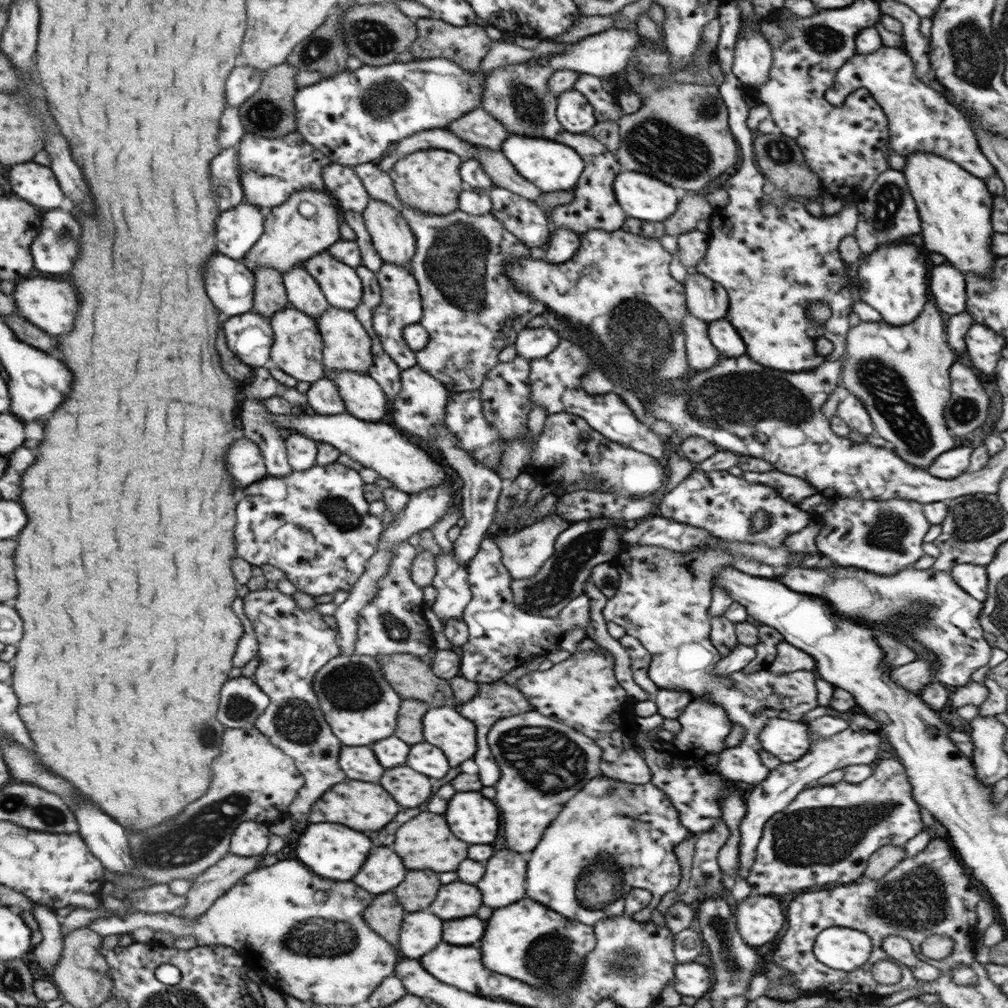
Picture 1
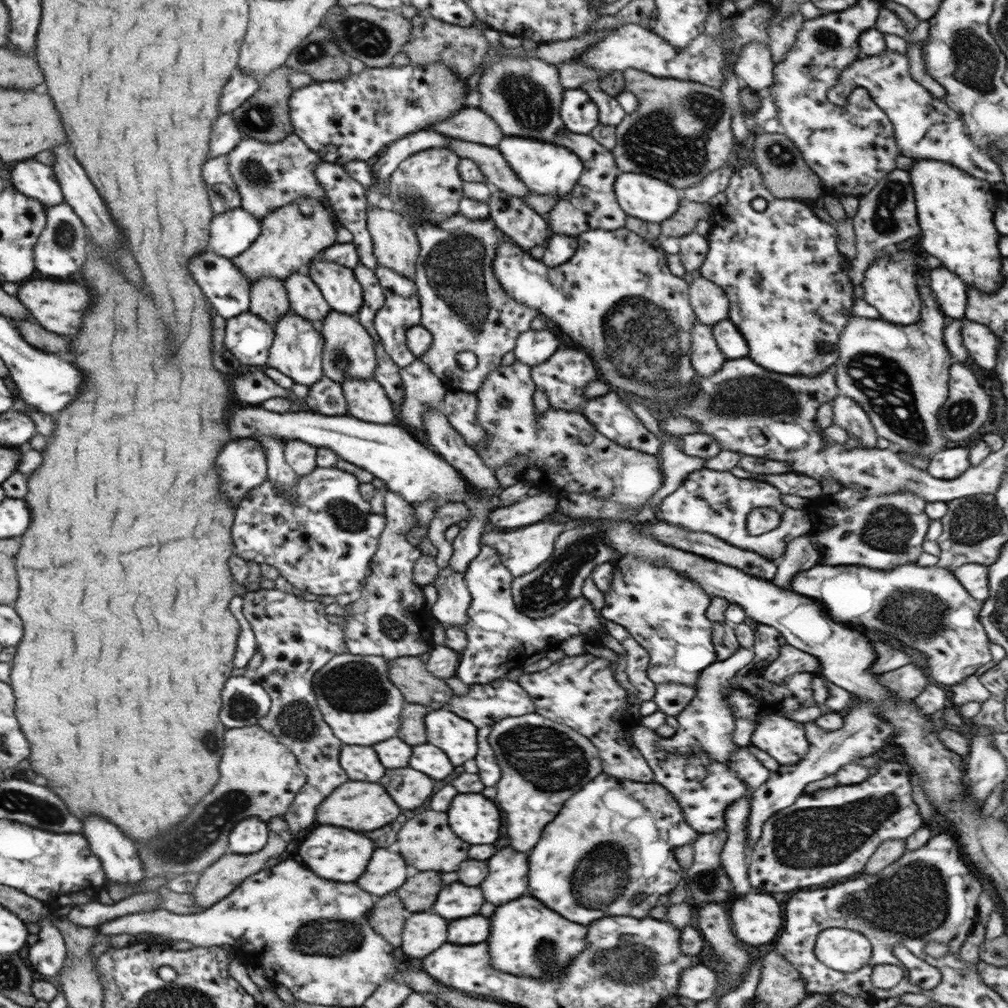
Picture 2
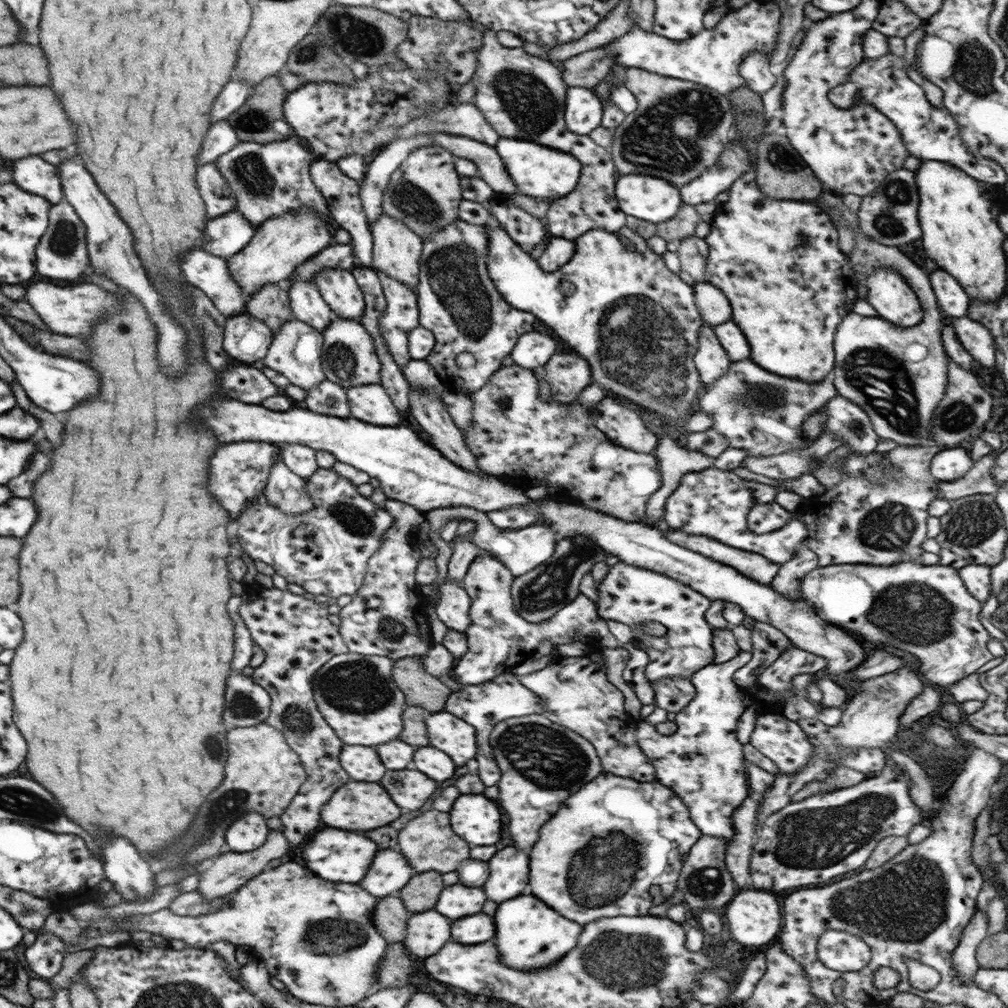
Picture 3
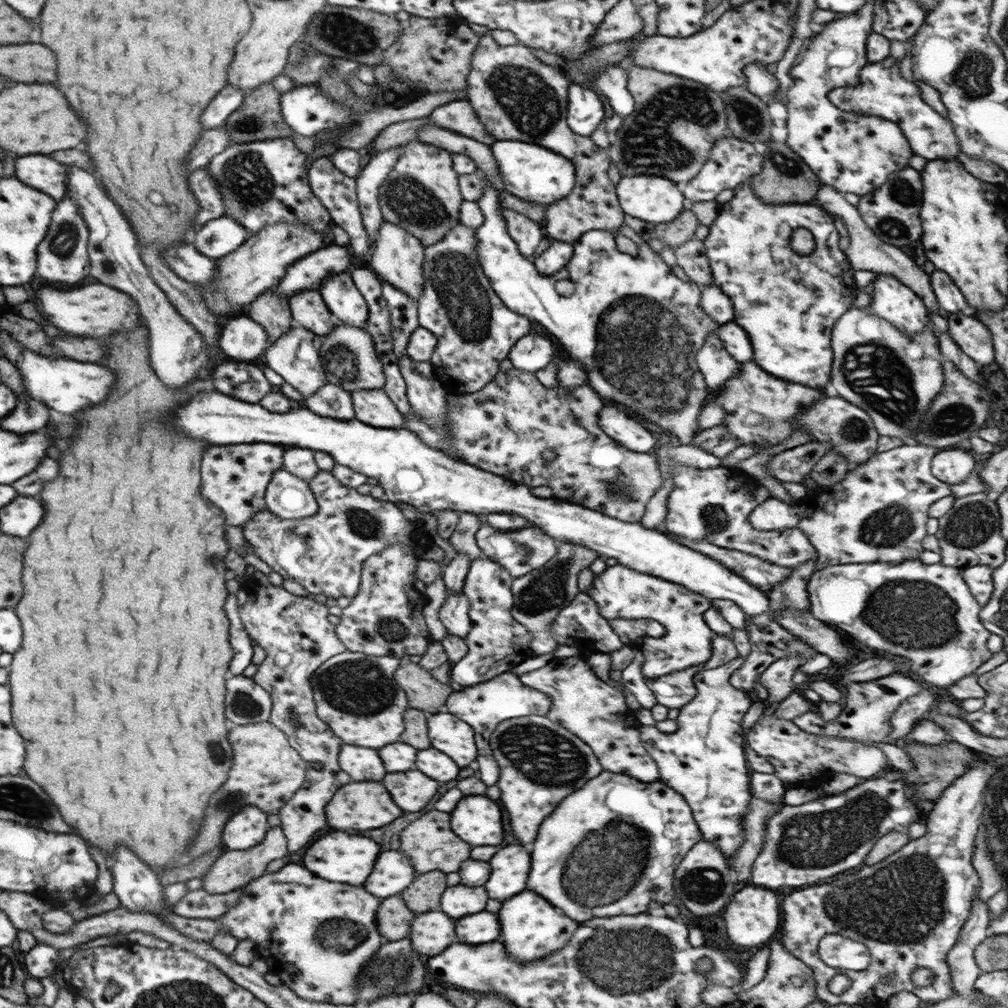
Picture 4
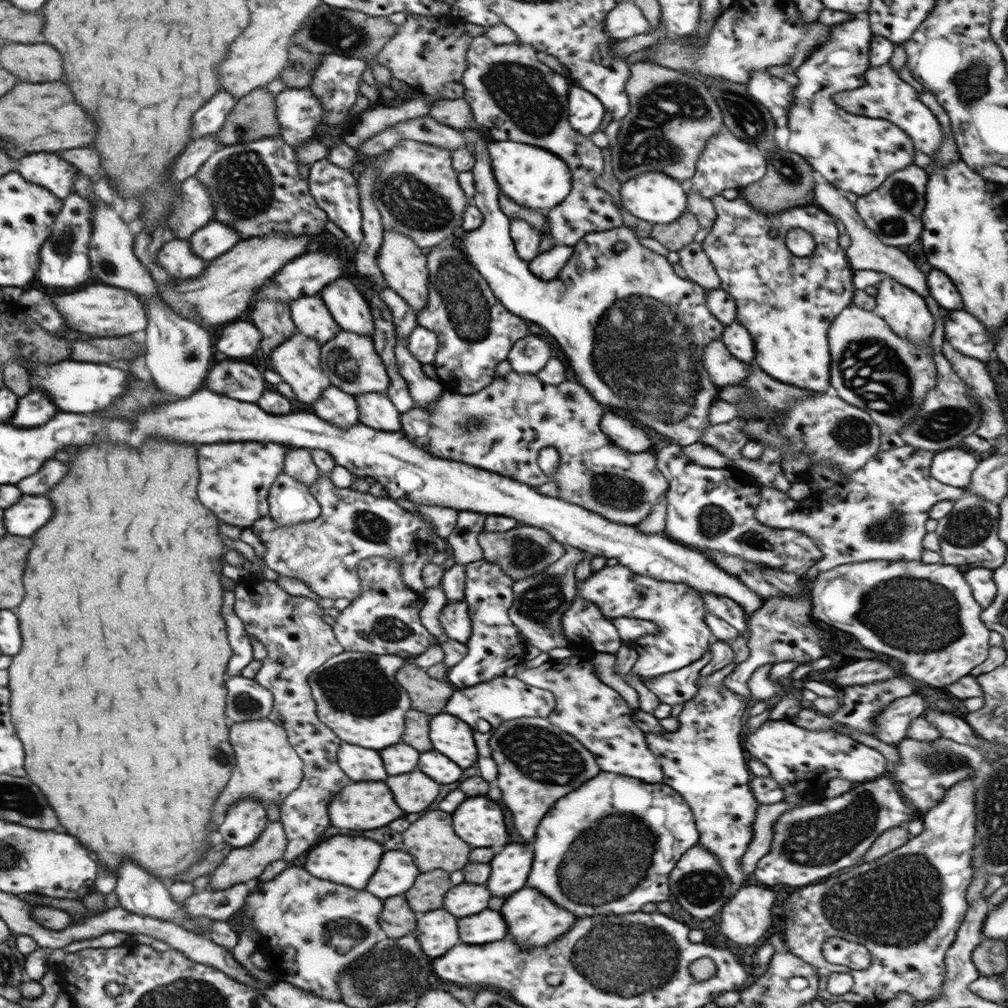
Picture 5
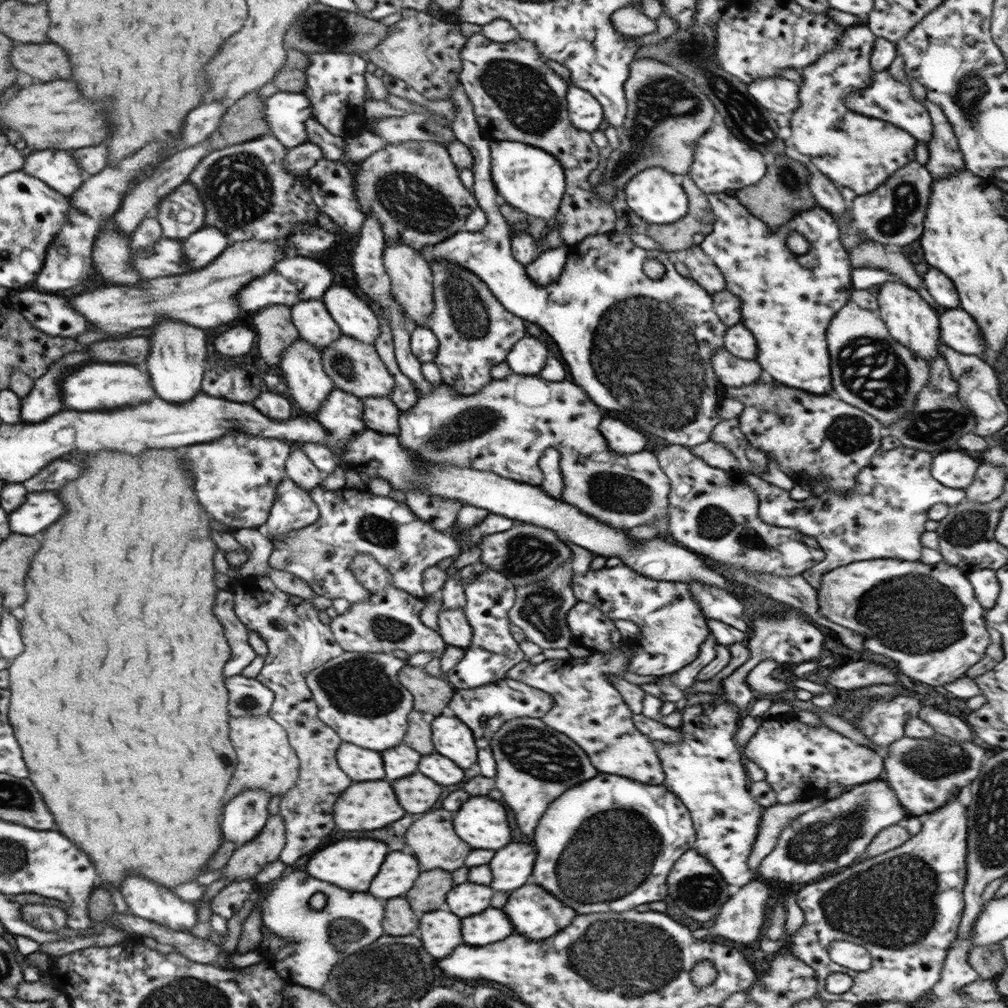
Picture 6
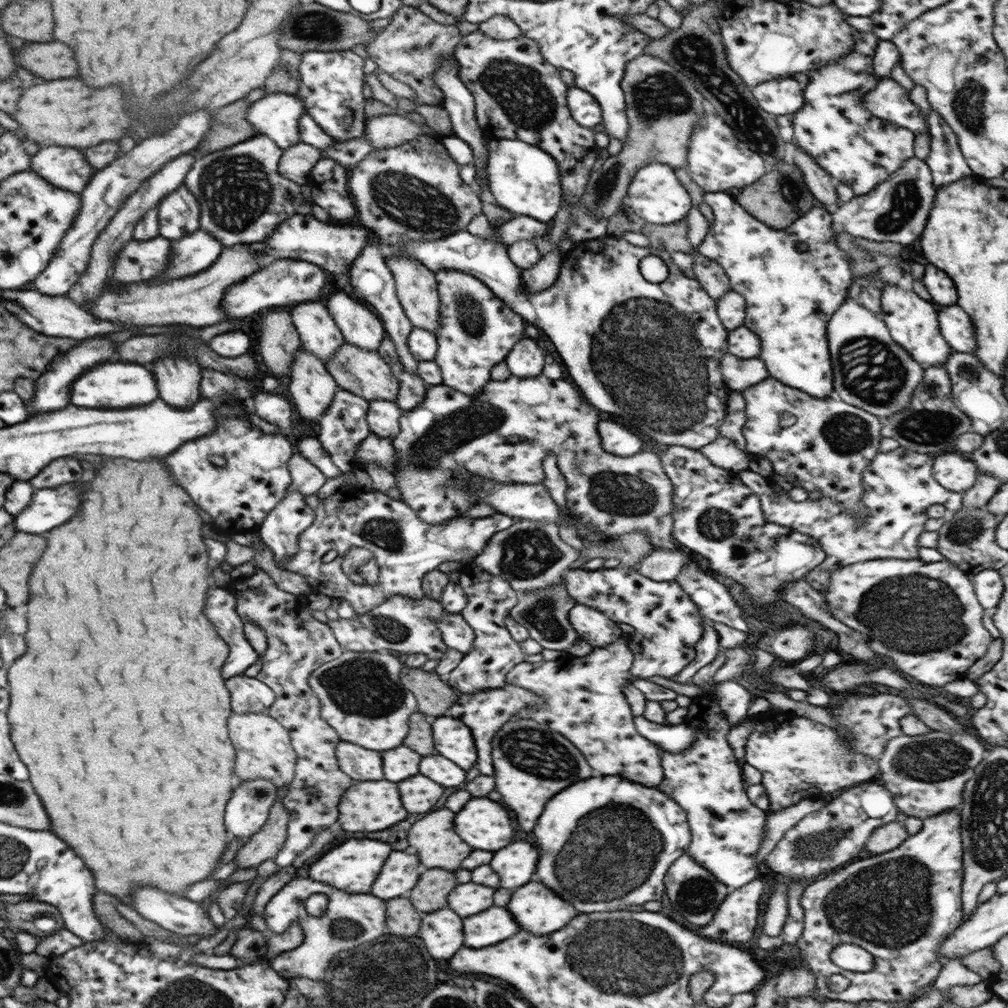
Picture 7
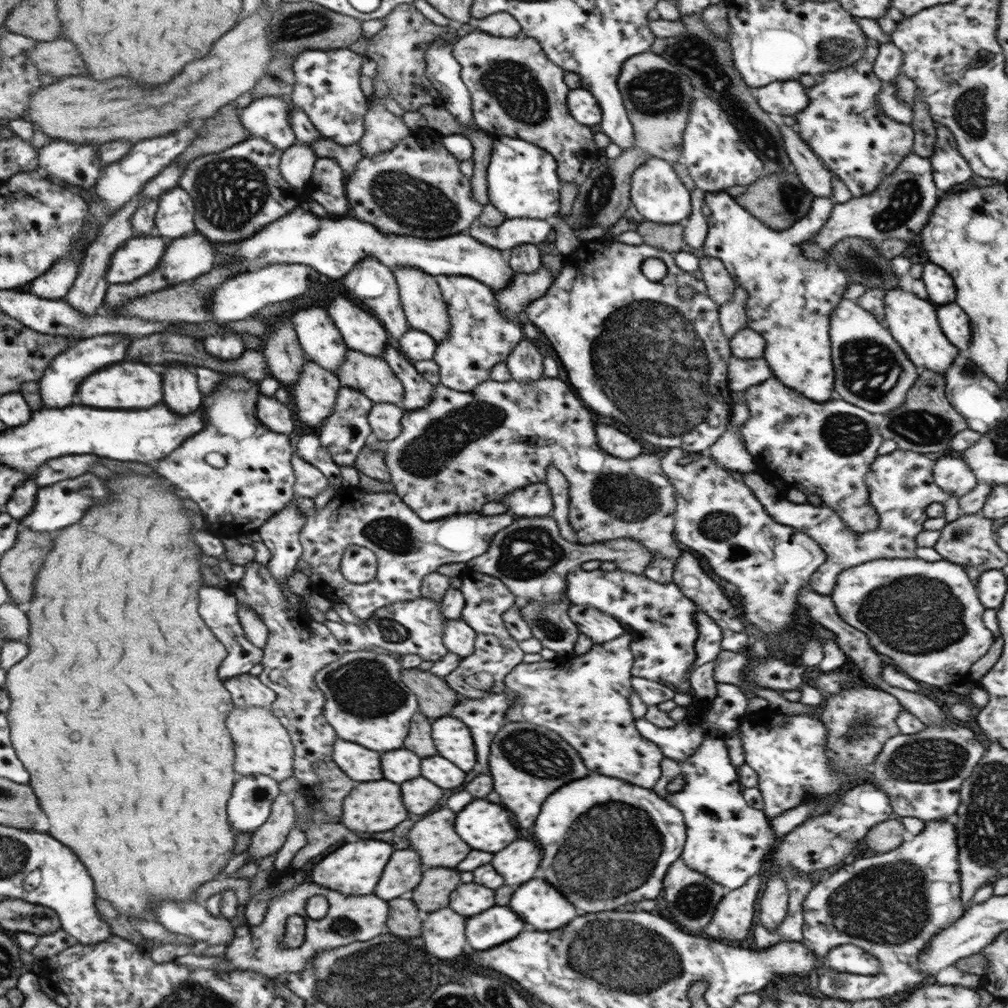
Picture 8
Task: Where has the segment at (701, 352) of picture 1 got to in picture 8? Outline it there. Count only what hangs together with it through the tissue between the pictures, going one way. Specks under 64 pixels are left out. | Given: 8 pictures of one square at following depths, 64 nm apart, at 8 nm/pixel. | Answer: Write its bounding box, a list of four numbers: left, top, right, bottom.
[726,356,769,392]

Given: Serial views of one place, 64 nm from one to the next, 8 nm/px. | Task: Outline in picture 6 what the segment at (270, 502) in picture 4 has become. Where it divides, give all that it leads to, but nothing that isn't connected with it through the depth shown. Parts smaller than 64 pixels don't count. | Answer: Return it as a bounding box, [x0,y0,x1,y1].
[265,478,317,542]

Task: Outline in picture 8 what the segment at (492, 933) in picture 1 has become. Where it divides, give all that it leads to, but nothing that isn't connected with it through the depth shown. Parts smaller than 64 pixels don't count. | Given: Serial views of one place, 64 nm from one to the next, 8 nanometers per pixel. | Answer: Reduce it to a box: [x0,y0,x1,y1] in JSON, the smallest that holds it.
[509,880,579,932]

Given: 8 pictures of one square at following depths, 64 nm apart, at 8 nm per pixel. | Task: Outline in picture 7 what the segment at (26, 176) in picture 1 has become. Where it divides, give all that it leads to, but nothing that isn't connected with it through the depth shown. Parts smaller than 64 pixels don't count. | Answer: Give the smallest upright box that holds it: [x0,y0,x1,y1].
[29,145,95,193]

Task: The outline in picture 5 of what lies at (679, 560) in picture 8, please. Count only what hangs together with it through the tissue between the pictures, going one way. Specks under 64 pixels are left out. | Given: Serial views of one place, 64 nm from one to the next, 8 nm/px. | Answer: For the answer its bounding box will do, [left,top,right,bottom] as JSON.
[697,592,746,634]

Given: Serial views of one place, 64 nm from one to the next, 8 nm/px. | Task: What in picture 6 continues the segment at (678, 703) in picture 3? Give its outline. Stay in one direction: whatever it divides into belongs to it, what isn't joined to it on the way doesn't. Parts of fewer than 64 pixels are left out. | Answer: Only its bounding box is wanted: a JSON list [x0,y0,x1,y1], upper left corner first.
[638,636,715,702]

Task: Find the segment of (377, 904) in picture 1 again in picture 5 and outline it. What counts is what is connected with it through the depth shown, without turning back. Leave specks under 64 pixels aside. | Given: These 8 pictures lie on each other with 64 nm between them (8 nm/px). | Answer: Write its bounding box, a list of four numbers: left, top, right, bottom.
[379,896,415,938]

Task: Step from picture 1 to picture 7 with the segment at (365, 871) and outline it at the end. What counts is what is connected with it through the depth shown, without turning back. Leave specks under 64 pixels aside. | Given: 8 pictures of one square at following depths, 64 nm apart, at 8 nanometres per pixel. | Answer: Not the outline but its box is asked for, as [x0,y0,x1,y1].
[369,852,419,900]

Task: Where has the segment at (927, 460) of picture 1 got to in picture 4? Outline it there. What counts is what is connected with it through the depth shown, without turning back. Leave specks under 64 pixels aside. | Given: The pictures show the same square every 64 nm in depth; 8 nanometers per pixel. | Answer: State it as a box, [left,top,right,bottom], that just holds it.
[813,182,944,444]

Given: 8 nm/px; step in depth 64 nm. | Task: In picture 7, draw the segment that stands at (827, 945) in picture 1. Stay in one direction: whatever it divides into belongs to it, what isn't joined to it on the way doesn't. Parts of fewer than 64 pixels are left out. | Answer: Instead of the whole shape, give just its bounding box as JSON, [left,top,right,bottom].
[829,943,873,973]

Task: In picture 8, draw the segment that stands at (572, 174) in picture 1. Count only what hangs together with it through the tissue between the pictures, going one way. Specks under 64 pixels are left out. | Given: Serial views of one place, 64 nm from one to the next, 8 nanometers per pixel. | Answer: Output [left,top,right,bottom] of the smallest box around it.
[485,137,559,220]

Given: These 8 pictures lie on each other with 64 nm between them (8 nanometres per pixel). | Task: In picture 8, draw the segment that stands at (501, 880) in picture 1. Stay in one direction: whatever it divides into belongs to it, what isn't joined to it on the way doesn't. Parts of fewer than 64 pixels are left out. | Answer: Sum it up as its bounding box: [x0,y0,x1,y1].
[489,840,541,886]

